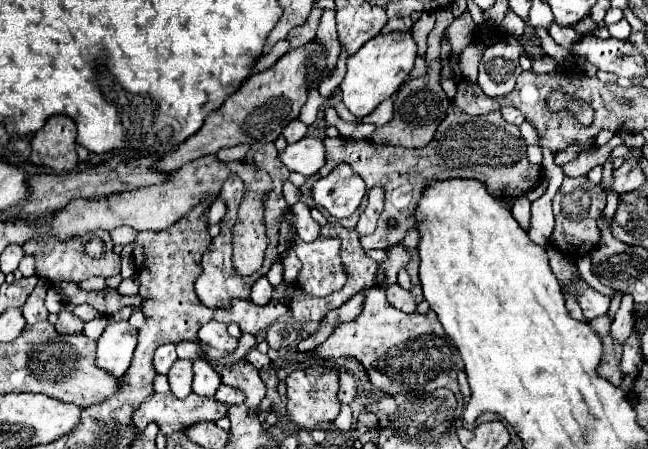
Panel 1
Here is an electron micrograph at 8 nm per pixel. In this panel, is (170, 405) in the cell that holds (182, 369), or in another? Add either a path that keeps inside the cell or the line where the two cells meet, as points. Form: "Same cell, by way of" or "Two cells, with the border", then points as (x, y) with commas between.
Two cells, with the border (169, 391), (172, 391), (172, 394), (179, 399), (184, 399), (186, 398), (186, 396), (189, 396), (192, 393)

